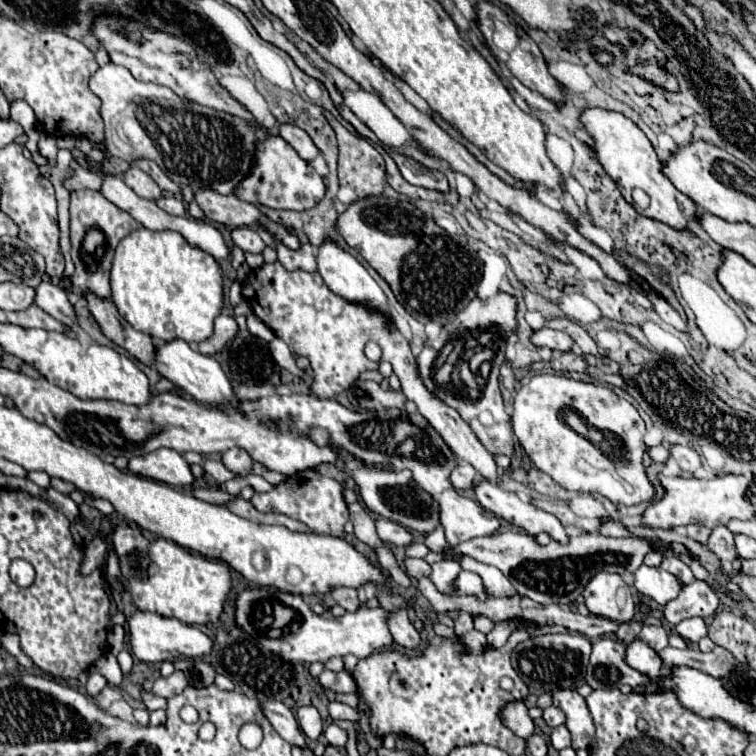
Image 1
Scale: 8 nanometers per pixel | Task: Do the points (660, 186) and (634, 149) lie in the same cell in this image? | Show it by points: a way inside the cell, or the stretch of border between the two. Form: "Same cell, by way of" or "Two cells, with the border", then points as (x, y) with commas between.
Same cell, by way of (659, 187), (648, 182)

